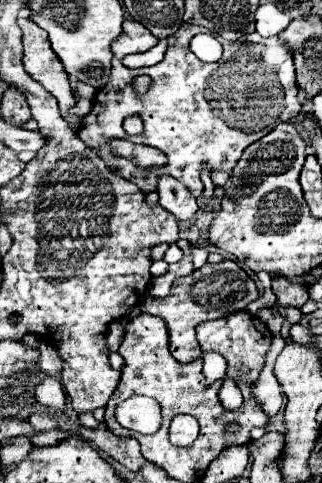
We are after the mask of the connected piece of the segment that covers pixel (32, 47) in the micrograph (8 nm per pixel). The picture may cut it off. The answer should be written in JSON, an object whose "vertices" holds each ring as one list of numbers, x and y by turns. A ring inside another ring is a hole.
{"vertices":[[18,18,17,24,22,30,22,38,24,38,22,63,24,64,24,68,26,68,26,72,28,72,34,80,38,80,38,82,58,100,58,108,60,108,64,120,68,120,68,122,70,122,72,126,76,126,76,128,82,128,84,116,70,114,70,108,76,106,76,96,74,96,74,90,72,90,72,86,70,86,68,74,66,74,66,70,62,68,62,62,58,60,58,56,56,56,54,50,50,48,50,42,48,42,46,32,44,32,40,26,36,26,32,20]]}

